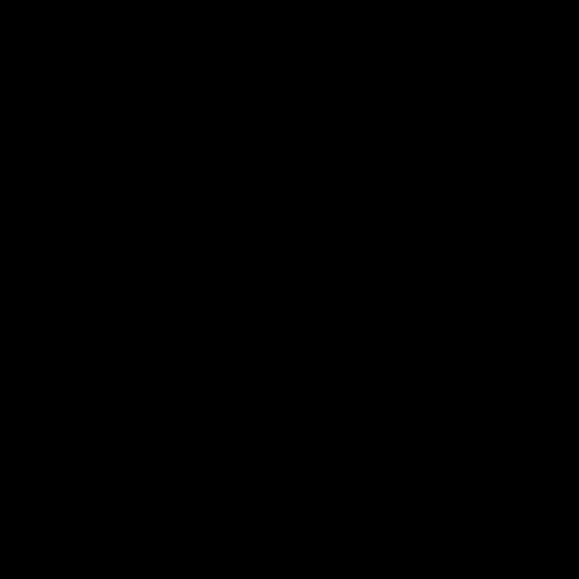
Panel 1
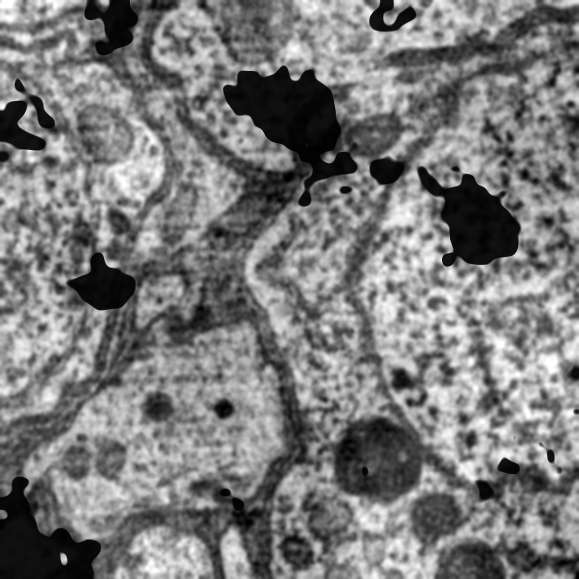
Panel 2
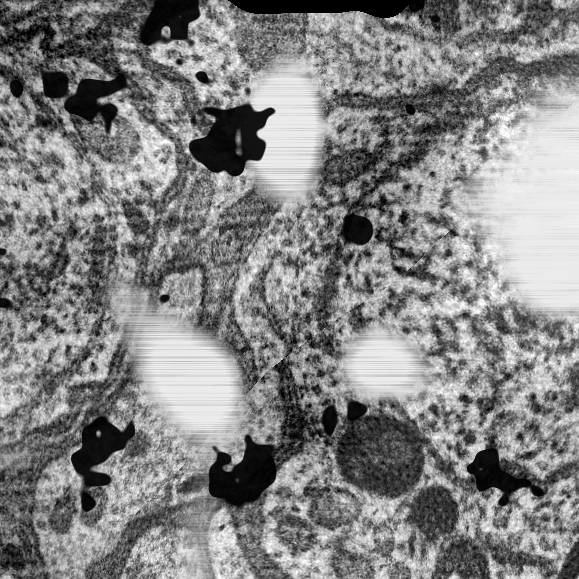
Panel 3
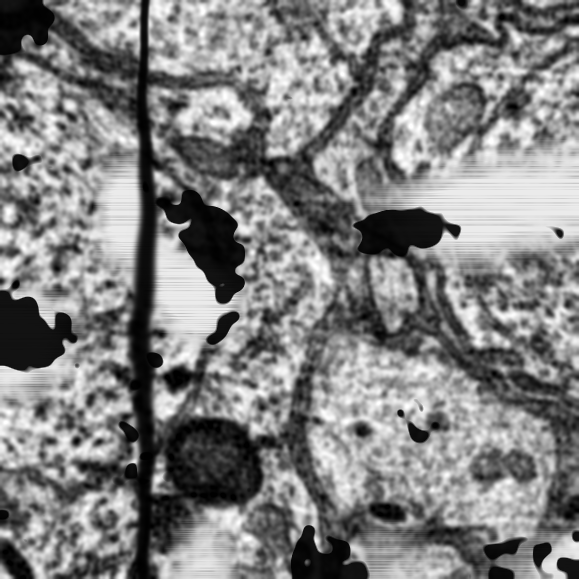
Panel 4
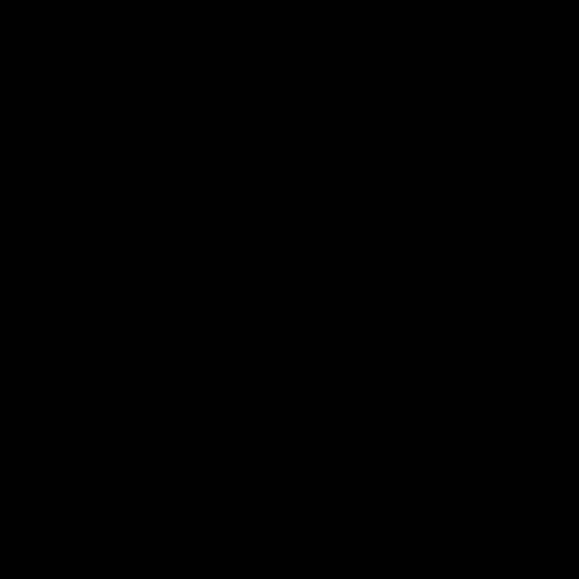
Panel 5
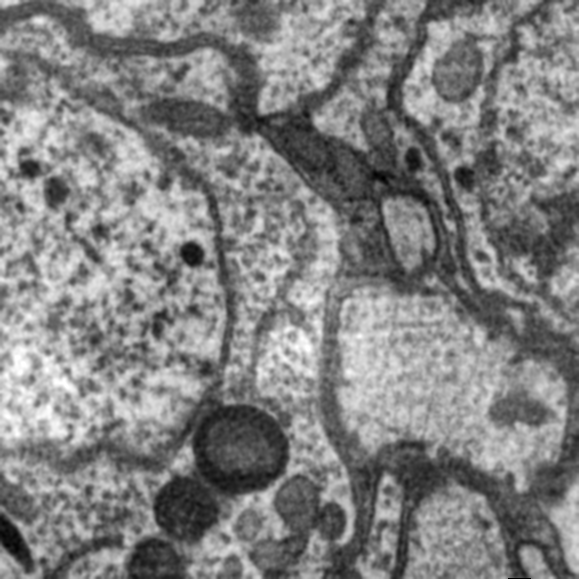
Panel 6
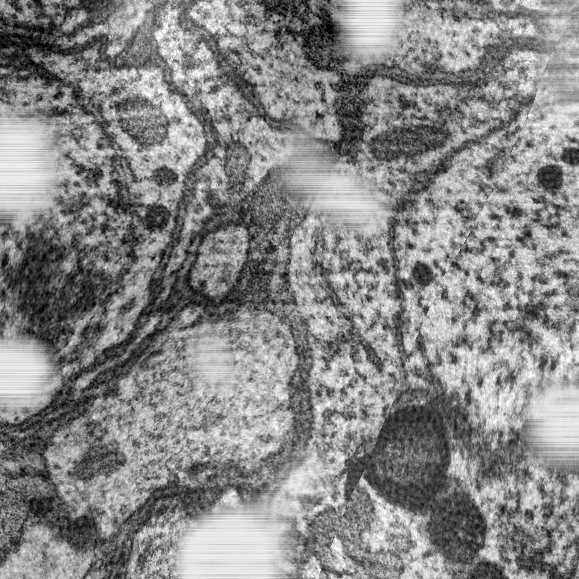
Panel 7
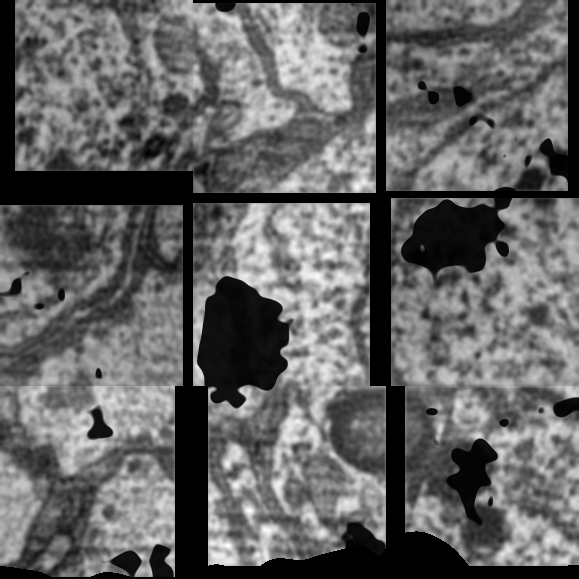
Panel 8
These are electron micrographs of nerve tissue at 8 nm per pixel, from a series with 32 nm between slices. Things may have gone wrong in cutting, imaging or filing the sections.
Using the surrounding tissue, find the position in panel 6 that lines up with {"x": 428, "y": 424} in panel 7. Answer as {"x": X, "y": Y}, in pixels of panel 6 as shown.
{"x": 219, "y": 421}

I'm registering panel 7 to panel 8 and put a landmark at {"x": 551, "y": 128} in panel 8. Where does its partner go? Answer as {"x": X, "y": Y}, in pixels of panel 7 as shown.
{"x": 551, "y": 131}

